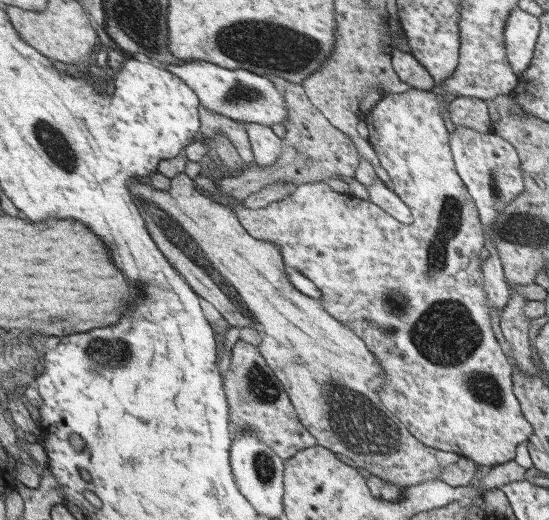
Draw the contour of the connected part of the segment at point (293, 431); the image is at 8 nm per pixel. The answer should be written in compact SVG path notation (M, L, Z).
M242 340L234 344L224 382L230 402L230 420L236 424L237 436L244 429L256 431L286 461L300 451L318 445L318 439L300 421L285 386L276 378L259 346Z

